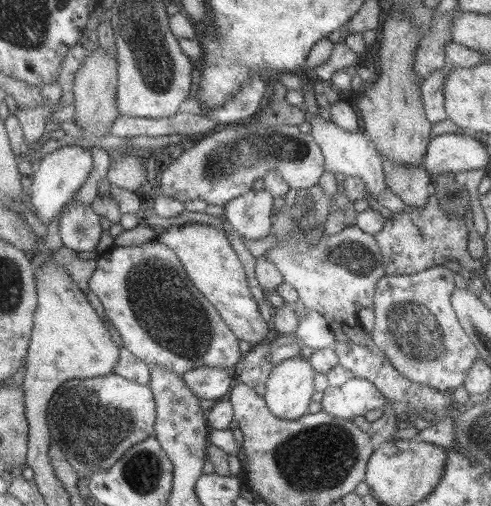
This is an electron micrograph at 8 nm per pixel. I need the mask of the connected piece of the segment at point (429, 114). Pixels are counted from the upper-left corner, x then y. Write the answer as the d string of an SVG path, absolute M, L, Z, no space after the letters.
M448 63L445 67L434 69L419 85L422 107L426 119L431 124L447 118L443 101L443 82L450 69L452 66Z

